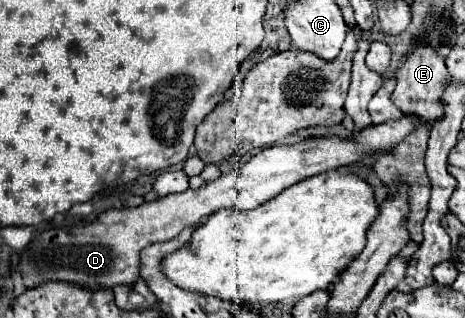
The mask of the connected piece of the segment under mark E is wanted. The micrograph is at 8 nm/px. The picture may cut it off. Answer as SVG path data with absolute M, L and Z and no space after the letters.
M419 45L411 53L407 53L403 65L395 73L395 79L397 79L397 85L391 99L399 111L415 113L425 121L437 121L443 117L441 93L443 93L443 87L449 83L449 73L445 73L445 57L441 57L435 47Z

